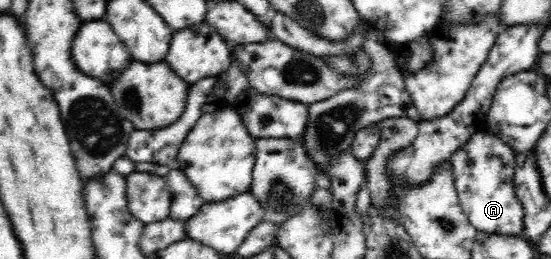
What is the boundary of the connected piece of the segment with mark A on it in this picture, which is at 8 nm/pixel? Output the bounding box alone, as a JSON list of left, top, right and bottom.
[451,127,524,237]

